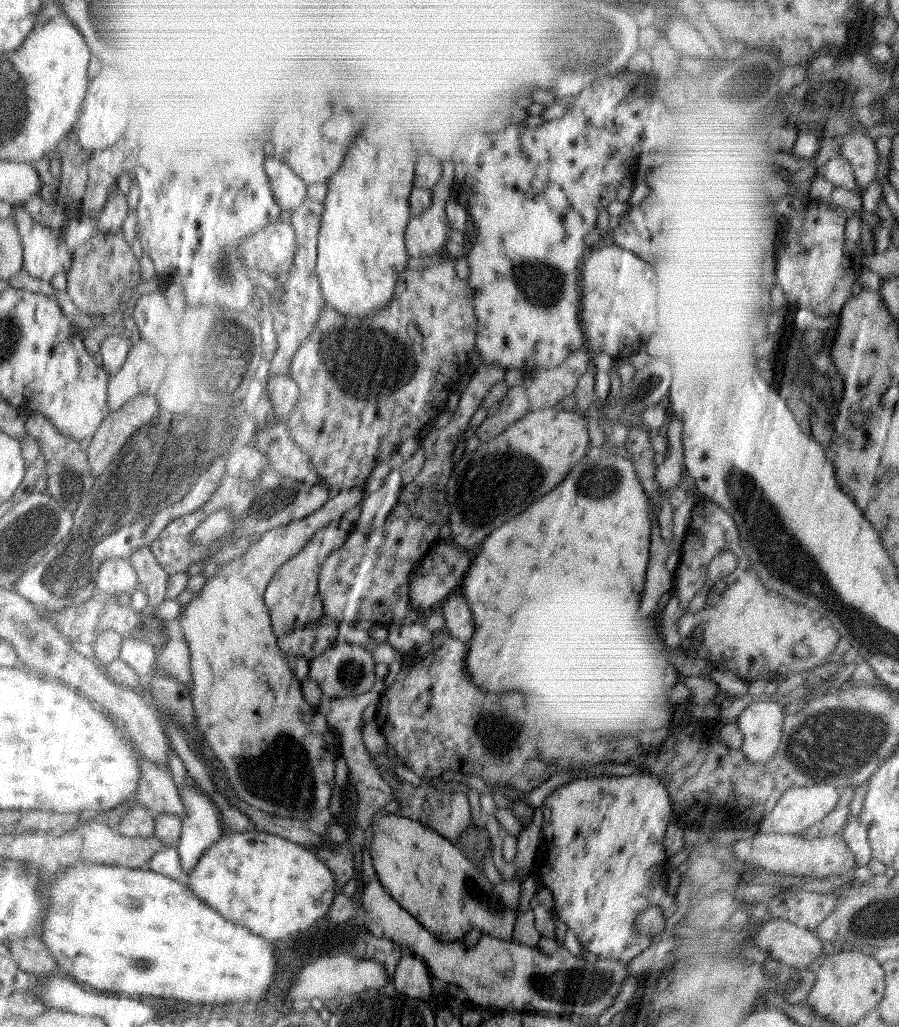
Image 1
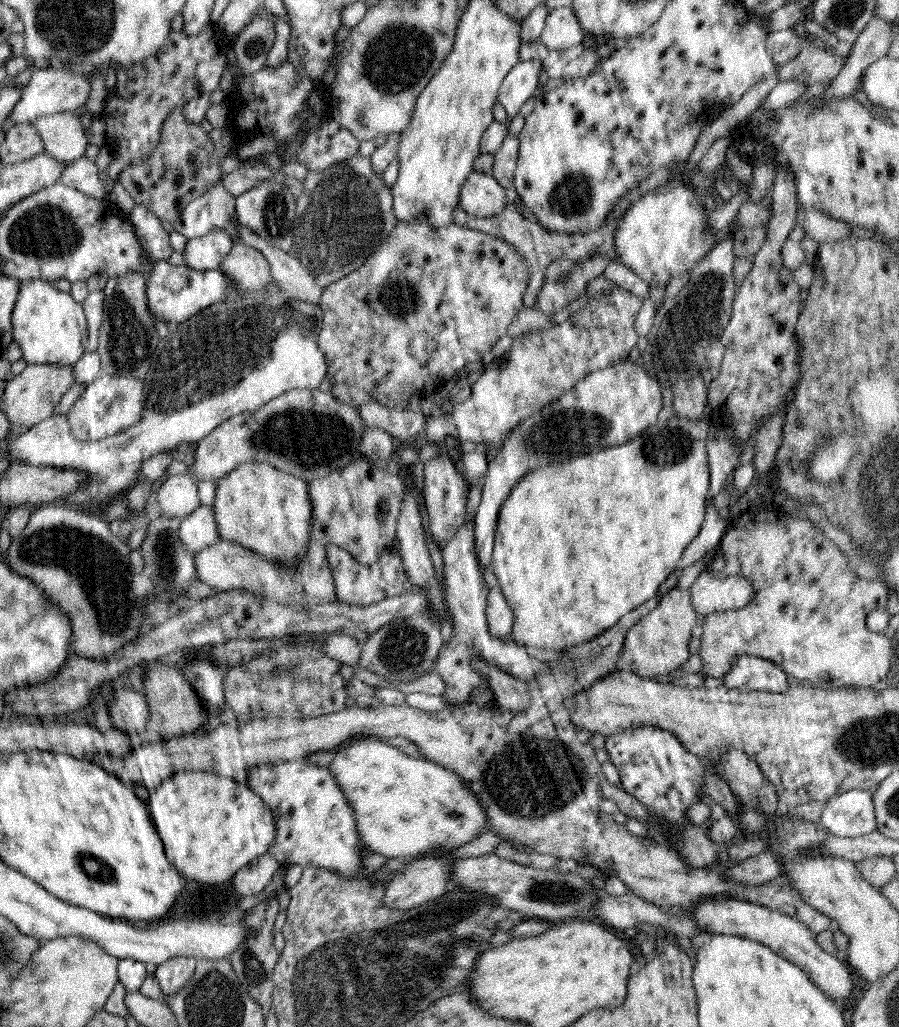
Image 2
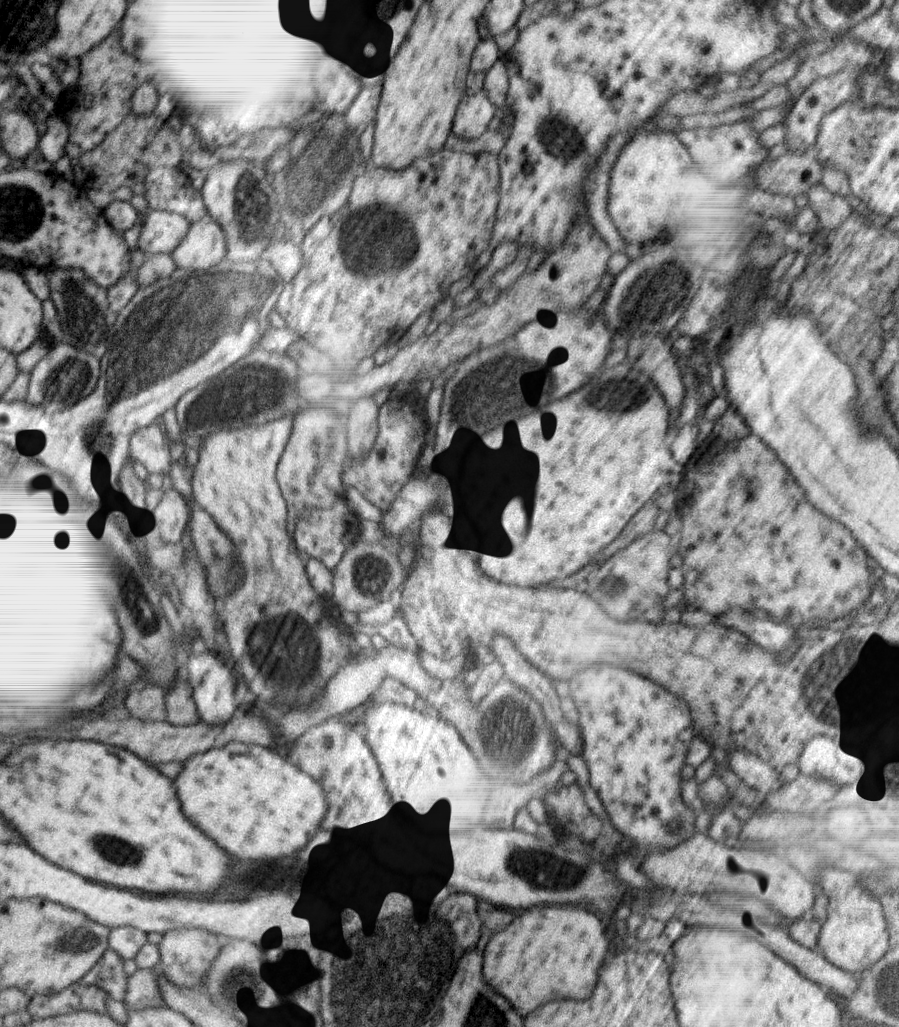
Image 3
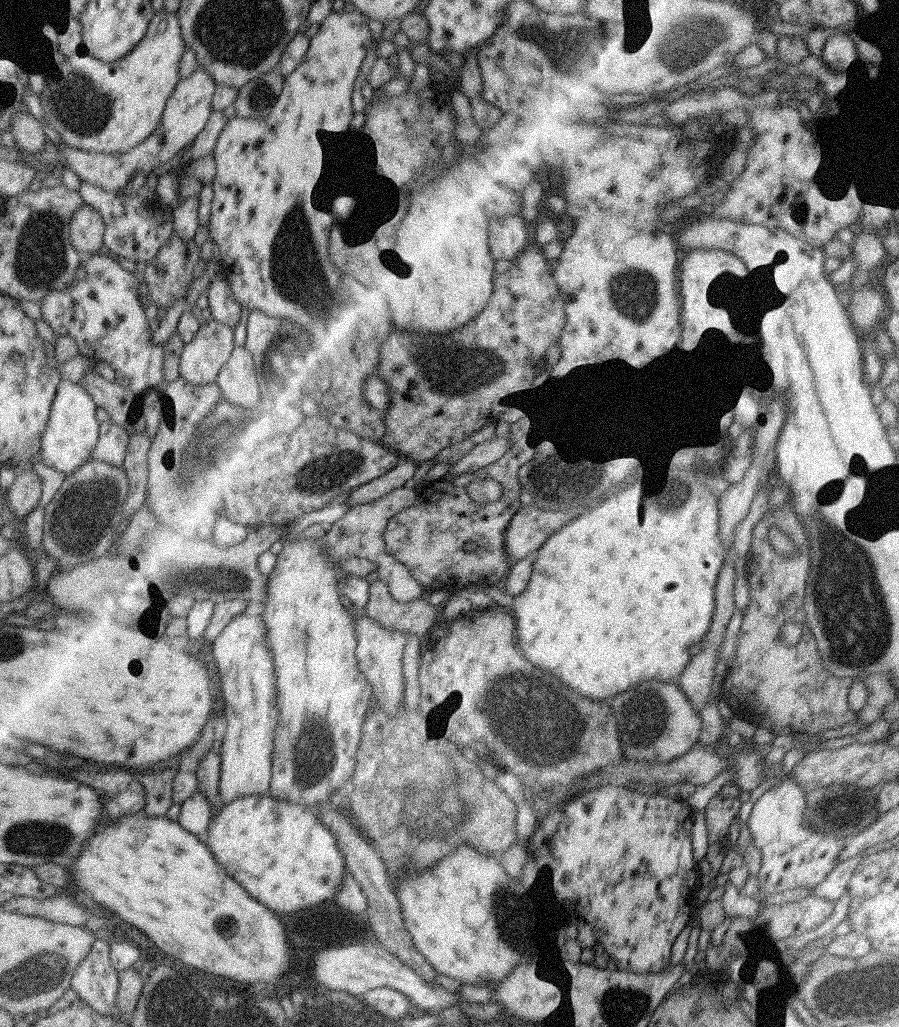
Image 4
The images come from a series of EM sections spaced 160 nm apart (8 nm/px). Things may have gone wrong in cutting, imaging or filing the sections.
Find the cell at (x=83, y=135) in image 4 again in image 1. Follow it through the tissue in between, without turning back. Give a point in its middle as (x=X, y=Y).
(x=19, y=104)

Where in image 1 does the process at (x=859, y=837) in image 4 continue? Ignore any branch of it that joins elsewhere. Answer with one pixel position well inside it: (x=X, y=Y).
(x=833, y=825)

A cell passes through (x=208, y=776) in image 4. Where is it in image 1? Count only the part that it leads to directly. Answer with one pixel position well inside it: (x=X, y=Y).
(x=157, y=793)

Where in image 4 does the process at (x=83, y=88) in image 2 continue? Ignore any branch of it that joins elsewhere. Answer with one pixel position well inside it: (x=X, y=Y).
(x=9, y=178)

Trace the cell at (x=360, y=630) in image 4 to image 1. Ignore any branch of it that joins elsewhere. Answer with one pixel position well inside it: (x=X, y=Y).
(x=344, y=715)

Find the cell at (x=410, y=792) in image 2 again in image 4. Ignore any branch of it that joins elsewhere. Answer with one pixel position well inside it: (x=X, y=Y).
(x=470, y=922)

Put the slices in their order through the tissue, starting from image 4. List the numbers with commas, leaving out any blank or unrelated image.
4, 1, 3, 2

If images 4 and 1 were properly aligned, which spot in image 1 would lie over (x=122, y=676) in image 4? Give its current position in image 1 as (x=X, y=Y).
(x=65, y=723)

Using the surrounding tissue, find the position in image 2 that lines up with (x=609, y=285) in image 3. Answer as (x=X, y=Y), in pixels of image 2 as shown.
(x=646, y=340)

